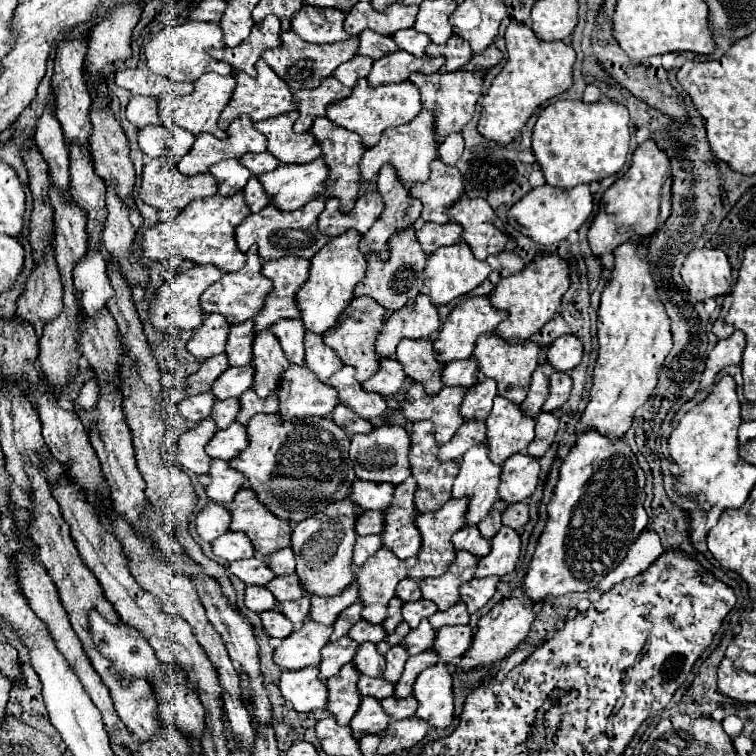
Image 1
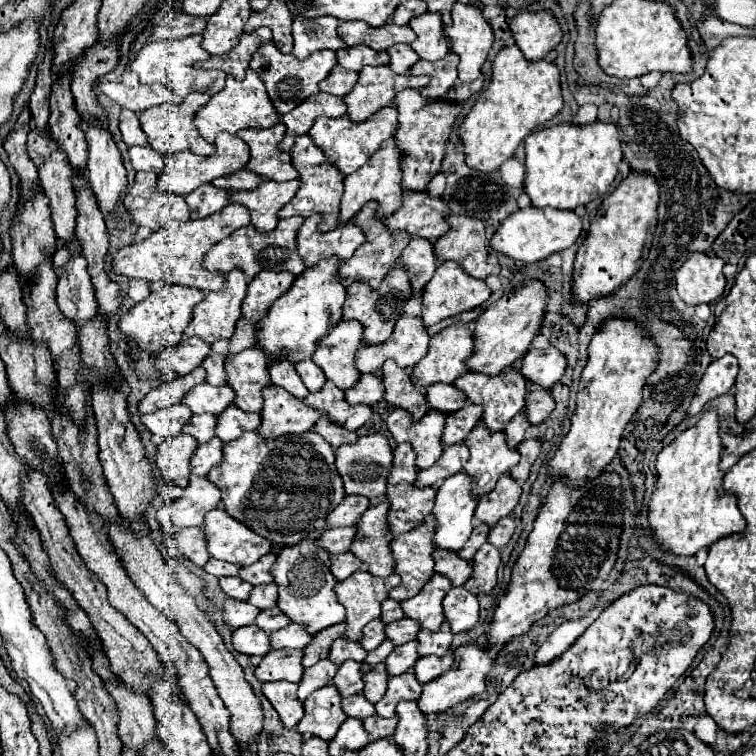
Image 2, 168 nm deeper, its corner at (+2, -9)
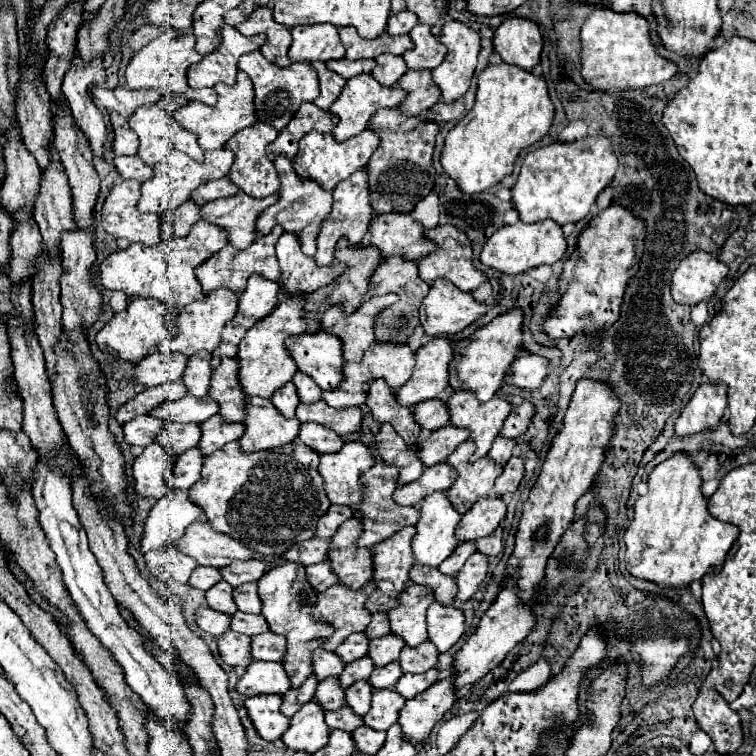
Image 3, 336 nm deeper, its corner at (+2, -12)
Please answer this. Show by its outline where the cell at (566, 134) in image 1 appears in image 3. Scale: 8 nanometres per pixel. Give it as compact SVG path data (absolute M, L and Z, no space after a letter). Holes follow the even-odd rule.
M587 136L587 138L575 140L575 142L551 142L541 148L535 148L525 156L519 178L511 190L513 192L513 206L519 210L519 218L523 222L539 222L545 218L551 218L559 224L579 222L589 214L591 206L597 200L597 194L611 184L617 164L619 162L613 154L611 140L605 136Z

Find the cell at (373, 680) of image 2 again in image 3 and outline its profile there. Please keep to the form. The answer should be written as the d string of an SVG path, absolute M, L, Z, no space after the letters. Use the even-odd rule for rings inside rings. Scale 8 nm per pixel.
M357 680L353 686L345 690L345 704L351 706L357 714L365 716L365 712L369 712L371 694L373 688L369 688L369 680Z

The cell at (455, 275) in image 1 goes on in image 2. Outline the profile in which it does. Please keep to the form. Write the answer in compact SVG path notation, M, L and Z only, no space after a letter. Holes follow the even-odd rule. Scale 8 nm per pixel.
M445 263L445 265L439 265L433 273L433 279L425 285L423 289L423 295L421 295L421 319L425 323L425 327L431 327L447 317L453 317L453 315L459 315L463 311L471 311L471 309L477 309L479 305L483 305L487 299L489 299L491 291L489 287L485 285L485 281L477 281L473 277L469 277L467 273L461 273L461 269L457 269L457 263Z

